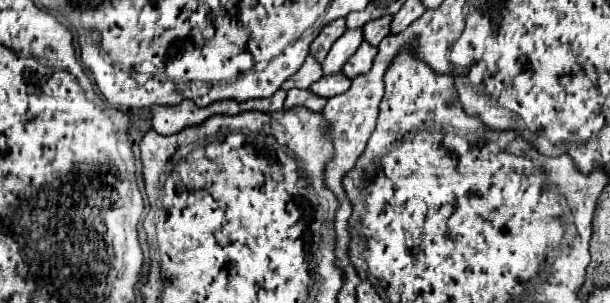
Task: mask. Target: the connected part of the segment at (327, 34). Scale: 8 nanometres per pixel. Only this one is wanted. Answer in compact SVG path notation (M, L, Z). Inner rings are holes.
M339 18L339 20L327 24L327 28L323 28L323 30L319 32L317 40L313 40L313 44L311 44L311 54L321 62L321 60L327 56L327 52L331 50L333 42L335 42L345 30L347 30L345 18Z

